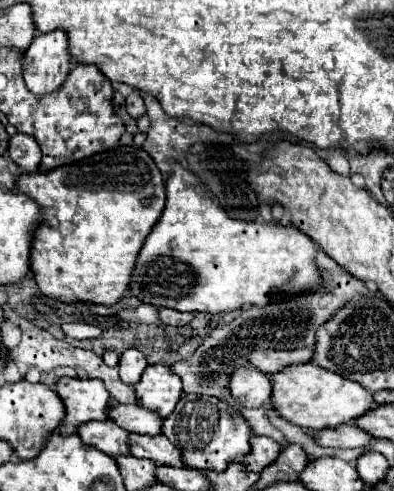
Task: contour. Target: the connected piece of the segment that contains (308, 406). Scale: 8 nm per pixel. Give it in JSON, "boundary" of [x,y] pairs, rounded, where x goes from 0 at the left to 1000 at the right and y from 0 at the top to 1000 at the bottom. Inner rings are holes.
{"boundary":[[[777,739],[756,747],[726,747],[721,756],[690,764],[690,825],[695,833],[706,829],[706,841],[736,862],[792,878],[817,878],[904,857],[929,837],[949,833],[954,817],[944,800],[929,796],[914,780],[827,756],[802,739]]]}

